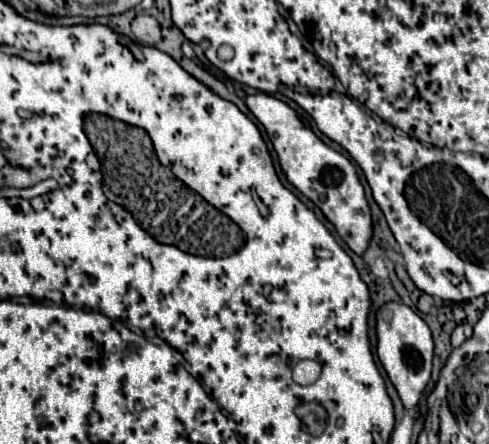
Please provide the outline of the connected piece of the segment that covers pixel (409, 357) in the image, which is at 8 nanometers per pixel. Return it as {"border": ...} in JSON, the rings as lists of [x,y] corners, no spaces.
{"border":[[[389,301],[379,307],[375,315],[377,329],[377,357],[387,371],[391,383],[395,385],[405,409],[411,417],[417,417],[417,403],[421,393],[431,377],[431,359],[433,359],[433,337],[427,323],[405,303]]]}

